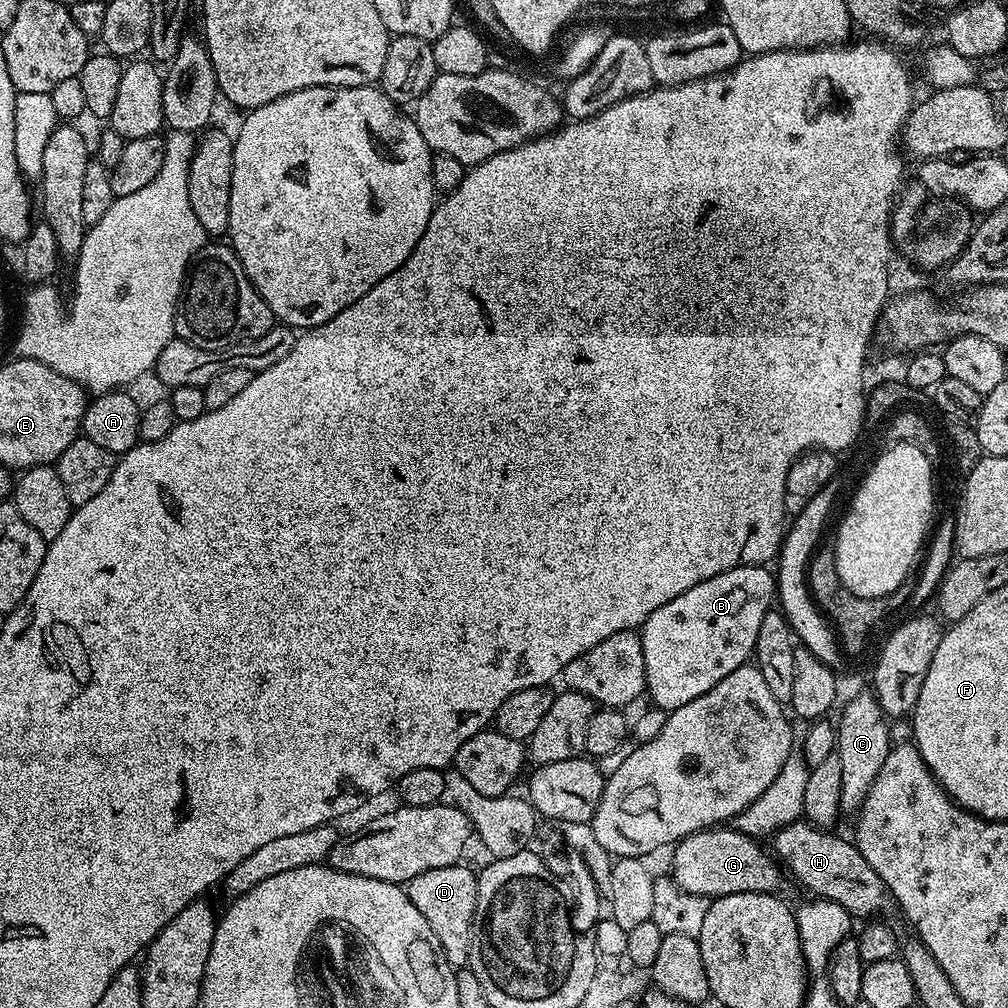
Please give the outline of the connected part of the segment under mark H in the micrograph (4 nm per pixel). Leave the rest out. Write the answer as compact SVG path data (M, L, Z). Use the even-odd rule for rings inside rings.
M801 818L774 833L770 840L773 848L771 851L775 859L786 869L787 875L789 872L802 887L809 888L813 897L832 900L838 906L842 906L852 918L879 917L879 912L890 904L888 888L882 882L882 878L878 878L874 866L870 866L870 862L862 858L855 843L851 839L843 840L834 833L836 832L817 827Z

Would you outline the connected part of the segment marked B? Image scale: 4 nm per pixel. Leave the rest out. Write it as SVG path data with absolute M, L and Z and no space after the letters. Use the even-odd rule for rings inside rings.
M747 564L690 586L686 594L658 606L639 629L646 666L646 696L657 708L681 708L706 694L726 674L749 663L756 651L762 618L777 595L777 581L764 566Z

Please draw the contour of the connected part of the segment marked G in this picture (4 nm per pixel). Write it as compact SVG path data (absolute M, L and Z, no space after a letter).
M713 826L705 828L703 832L692 832L677 841L673 847L672 879L684 891L709 898L729 896L730 894L746 894L747 892L775 893L776 887L780 884L780 872L782 876L781 865L767 851L764 853L756 844L759 843L753 837L747 836L745 832L736 831L735 827L732 826Z

